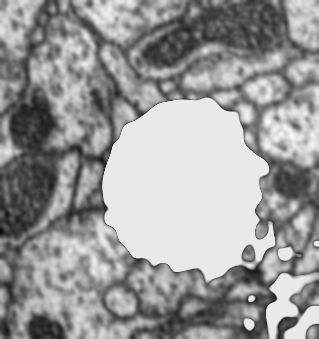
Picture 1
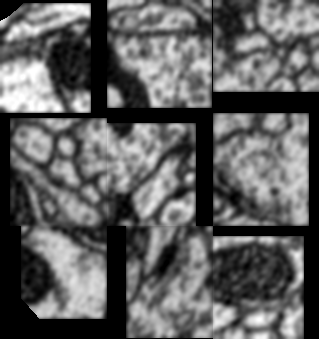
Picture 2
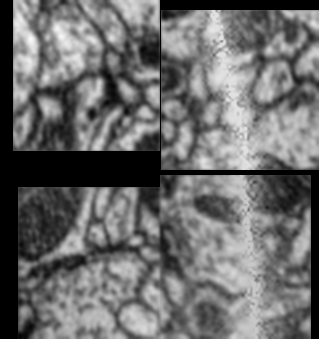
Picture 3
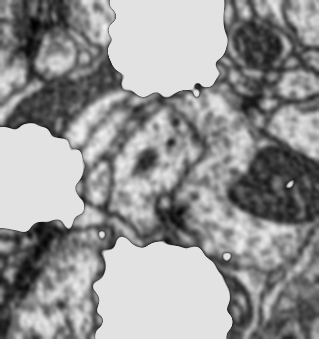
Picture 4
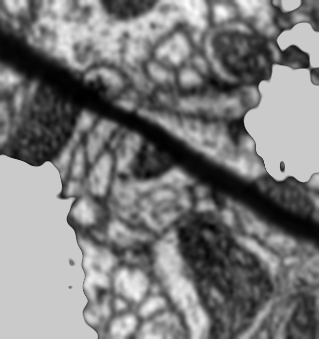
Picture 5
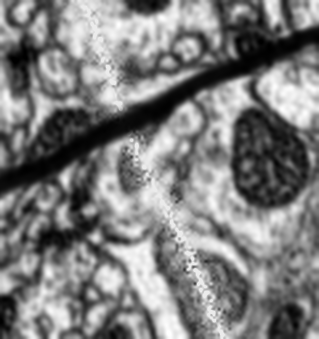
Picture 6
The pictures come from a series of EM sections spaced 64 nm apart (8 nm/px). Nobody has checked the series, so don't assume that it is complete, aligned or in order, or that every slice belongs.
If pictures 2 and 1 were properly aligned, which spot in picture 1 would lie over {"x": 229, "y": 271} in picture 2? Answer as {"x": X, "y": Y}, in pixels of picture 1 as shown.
{"x": 34, "y": 175}

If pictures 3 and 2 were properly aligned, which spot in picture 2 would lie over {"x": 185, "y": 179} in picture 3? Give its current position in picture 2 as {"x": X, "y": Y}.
{"x": 114, "y": 156}

